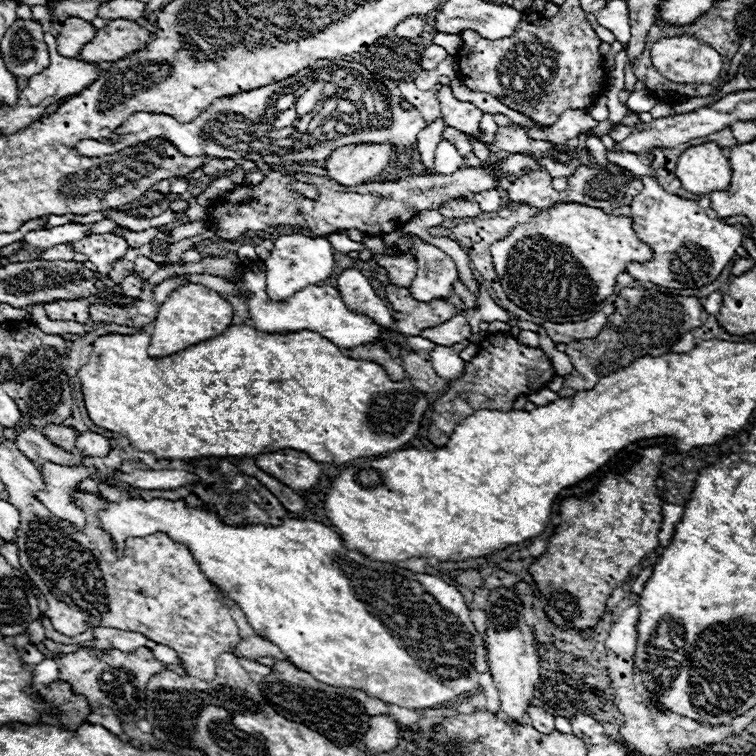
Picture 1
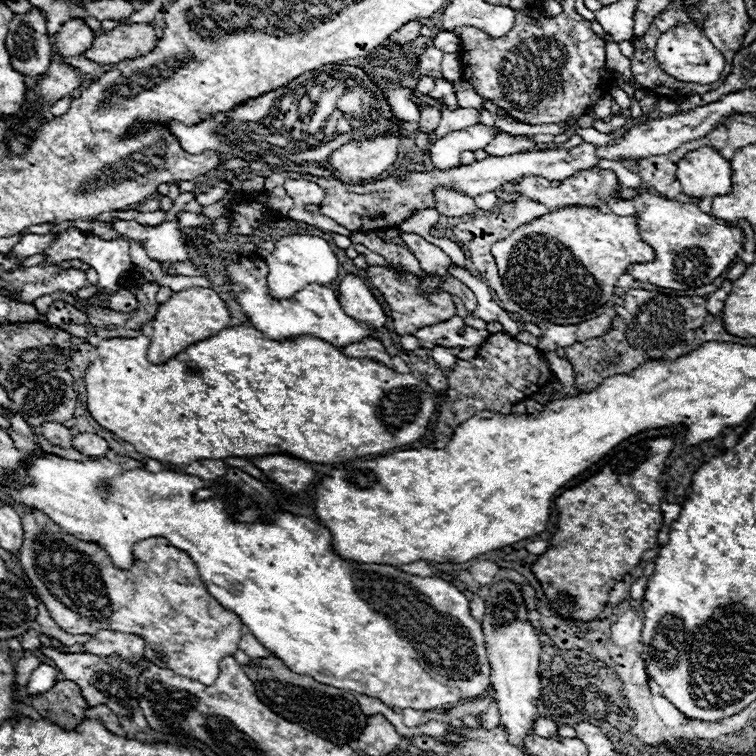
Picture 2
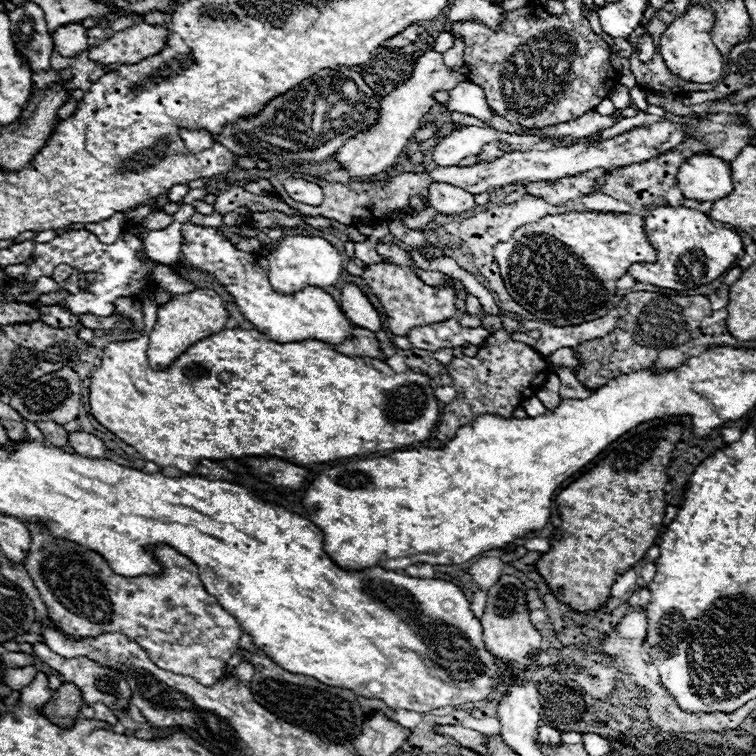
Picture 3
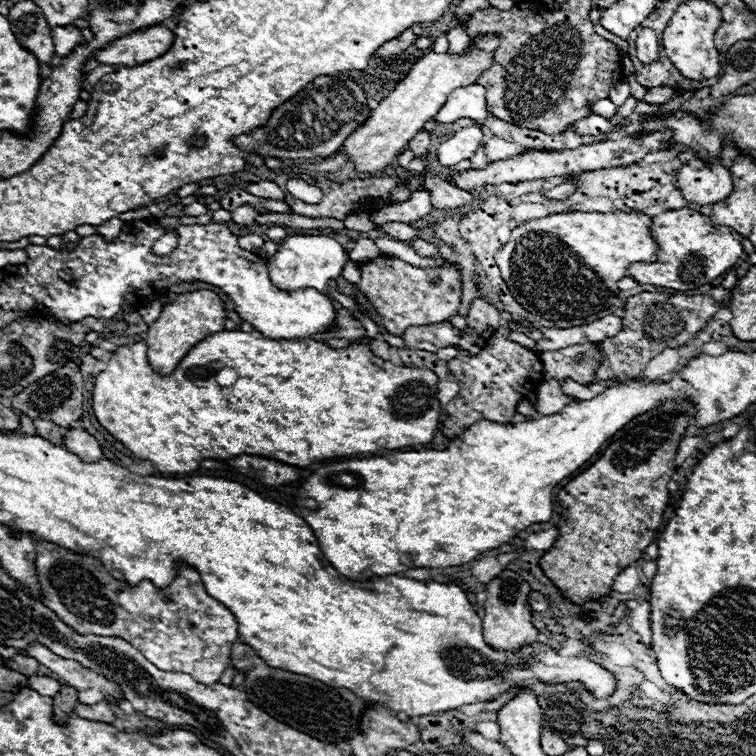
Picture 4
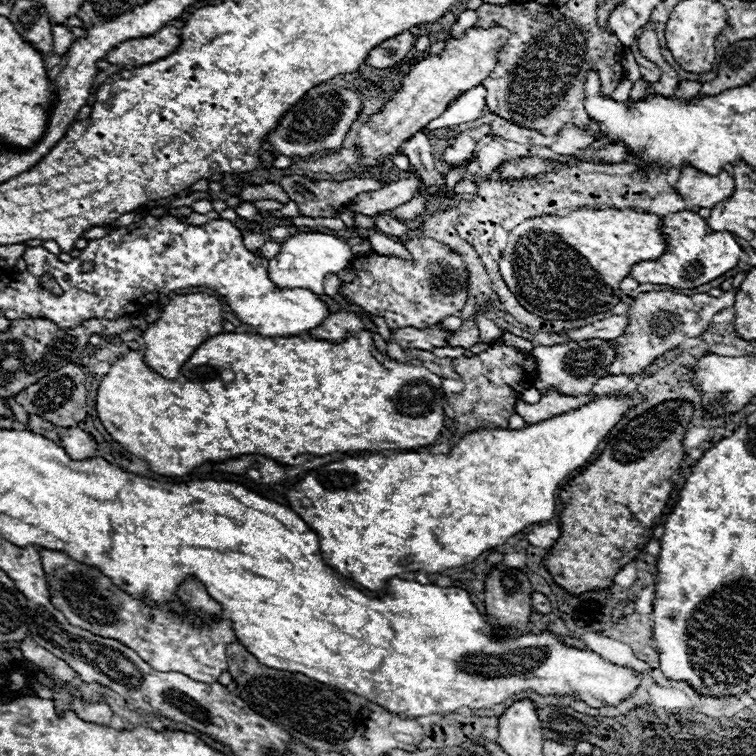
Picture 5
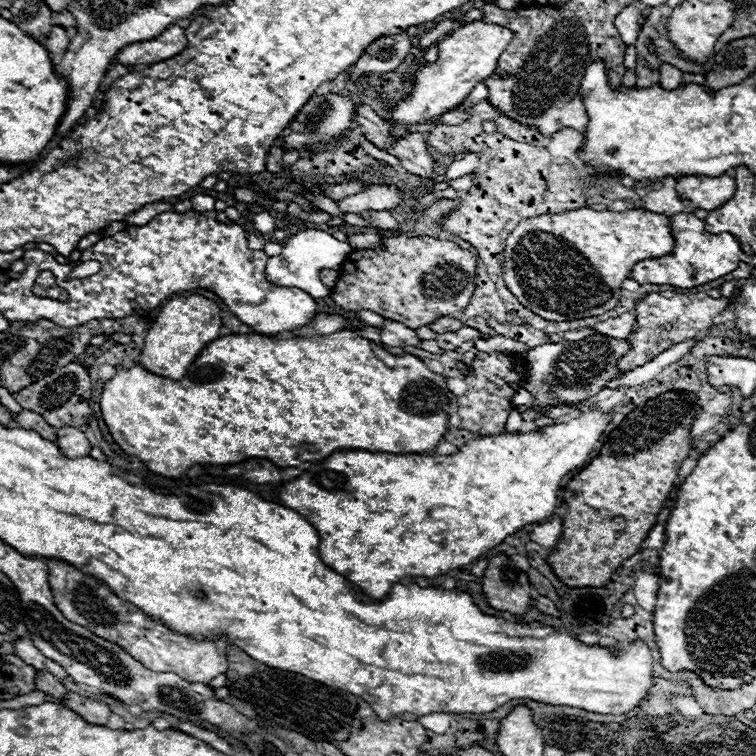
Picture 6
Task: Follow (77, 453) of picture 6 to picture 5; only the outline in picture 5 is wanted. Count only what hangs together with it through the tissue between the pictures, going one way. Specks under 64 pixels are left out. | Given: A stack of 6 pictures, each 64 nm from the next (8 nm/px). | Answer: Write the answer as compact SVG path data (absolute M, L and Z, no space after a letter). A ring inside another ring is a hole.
M60 428L60 446L78 460L90 460L96 456L96 442L80 428Z

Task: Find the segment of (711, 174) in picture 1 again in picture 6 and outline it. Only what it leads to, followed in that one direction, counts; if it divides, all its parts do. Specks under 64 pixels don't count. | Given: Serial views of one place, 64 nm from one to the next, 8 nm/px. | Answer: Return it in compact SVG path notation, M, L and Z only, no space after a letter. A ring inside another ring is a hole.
M722 174L718 178L710 176L680 176L676 192L688 208L714 210L734 196L734 178Z

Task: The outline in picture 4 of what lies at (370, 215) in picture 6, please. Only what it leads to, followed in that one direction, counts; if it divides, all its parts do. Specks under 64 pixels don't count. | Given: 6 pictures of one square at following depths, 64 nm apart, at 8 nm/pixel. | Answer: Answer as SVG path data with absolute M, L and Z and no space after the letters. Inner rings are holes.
M388 222L388 224L384 224L384 232L402 242L414 242L418 238L418 230L404 222Z

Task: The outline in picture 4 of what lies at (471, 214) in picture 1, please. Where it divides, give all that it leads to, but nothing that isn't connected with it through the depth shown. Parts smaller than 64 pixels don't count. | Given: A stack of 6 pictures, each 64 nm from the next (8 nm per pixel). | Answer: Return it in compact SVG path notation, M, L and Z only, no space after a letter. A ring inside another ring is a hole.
M432 172L424 174L424 188L430 192L432 206L438 210L456 210L460 206L468 206L468 198L472 198L470 192L456 188Z

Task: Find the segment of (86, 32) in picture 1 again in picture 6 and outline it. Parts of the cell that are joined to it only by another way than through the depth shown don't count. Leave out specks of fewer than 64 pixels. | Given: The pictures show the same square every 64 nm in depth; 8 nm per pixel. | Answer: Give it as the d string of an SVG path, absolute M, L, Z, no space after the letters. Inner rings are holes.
M52 26L50 30L50 38L46 40L46 48L54 54L64 54L66 48L70 44L70 38L66 34L66 30L62 26Z

